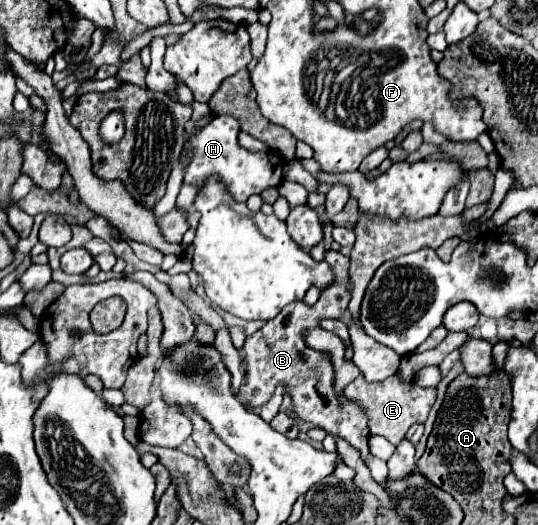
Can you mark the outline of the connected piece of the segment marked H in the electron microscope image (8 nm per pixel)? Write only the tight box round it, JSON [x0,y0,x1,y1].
[184,115,284,201]

